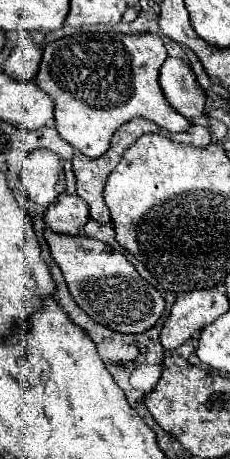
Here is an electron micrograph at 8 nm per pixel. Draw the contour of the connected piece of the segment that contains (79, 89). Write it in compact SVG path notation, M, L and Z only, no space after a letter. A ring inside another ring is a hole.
M73 34L45 46L35 82L55 102L55 128L61 138L81 154L99 158L107 152L113 132L137 116L169 132L183 132L191 126L167 104L157 82L165 58L163 40L157 34L121 34L115 38Z

